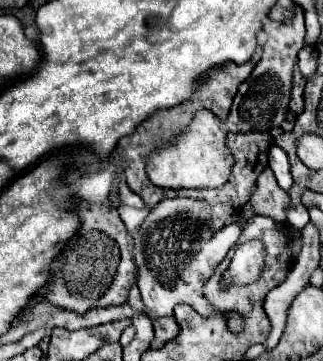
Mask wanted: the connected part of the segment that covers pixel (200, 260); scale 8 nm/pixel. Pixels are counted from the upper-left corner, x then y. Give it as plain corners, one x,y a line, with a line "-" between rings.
165,199
159,201
141,229
133,235
133,259
139,269
139,291
147,307
151,321
157,317
171,317
177,303
194,301
194,309
203,316
213,316
213,307
203,295
203,283
213,275
215,267
223,261
227,251
237,243
241,225
225,225
217,233
203,231
203,217
207,217
205,201
187,201
187,199

